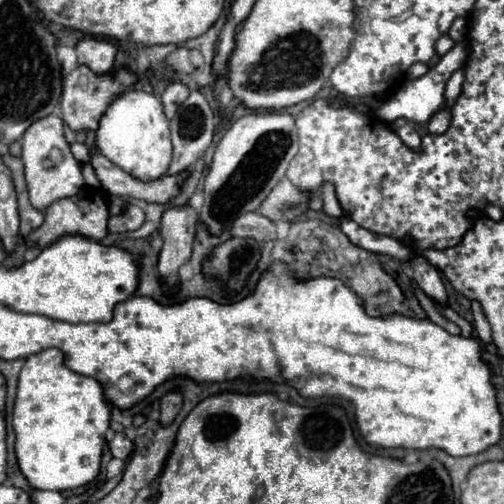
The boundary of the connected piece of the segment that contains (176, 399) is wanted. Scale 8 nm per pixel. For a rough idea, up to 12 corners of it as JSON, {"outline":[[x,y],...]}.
{"outline":[[179,389],[161,397],[163,425],[175,419],[179,413],[183,395]]}

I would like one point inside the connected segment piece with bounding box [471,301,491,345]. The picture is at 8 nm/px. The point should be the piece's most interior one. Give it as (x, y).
(482, 325)

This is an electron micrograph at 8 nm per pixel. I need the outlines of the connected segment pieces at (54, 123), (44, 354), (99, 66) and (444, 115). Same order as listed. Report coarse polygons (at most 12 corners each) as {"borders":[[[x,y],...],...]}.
{"borders":[[[57,115],[23,135],[29,201],[77,195],[81,163]],[[59,349],[25,359],[15,453],[33,489],[99,475],[111,403]],[[81,39],[79,63],[107,73],[115,63],[111,41]],[[449,107],[427,125],[429,133],[441,135],[449,127]]]}

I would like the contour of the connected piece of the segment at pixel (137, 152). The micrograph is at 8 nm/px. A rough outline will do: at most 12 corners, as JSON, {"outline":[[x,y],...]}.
{"outline":[[125,91],[107,107],[97,147],[141,181],[173,155],[163,103]]}

